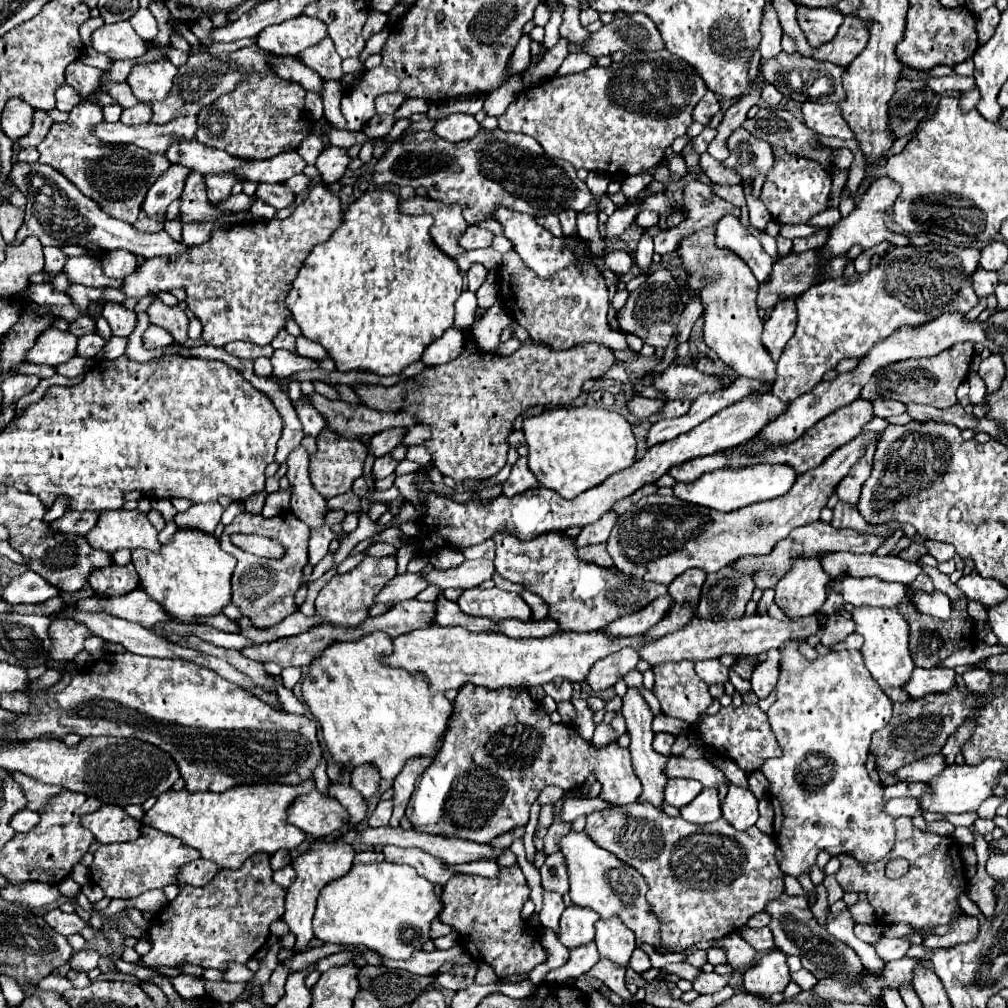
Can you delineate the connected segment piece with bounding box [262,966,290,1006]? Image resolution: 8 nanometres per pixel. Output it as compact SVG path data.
M276 966L274 974L270 976L270 980L262 986L262 1000L264 1000L266 1004L274 1006L274 1004L282 998L282 994L284 994L284 982L286 982L288 974L290 974L288 968Z

